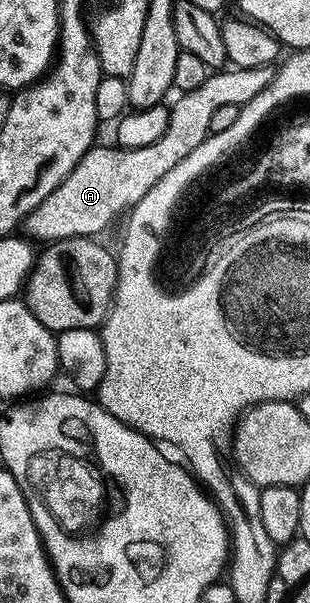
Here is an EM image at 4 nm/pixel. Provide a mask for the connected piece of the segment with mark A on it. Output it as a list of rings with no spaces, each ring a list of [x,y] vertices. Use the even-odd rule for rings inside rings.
[[[275,64],[264,68],[226,69],[211,74],[204,85],[179,96],[180,99],[171,108],[168,131],[152,147],[124,150],[112,145],[94,146],[61,187],[46,198],[40,208],[29,214],[22,225],[25,236],[45,243],[100,237],[120,215],[125,216],[138,206],[170,171],[207,140],[211,135],[214,113],[225,105],[243,108],[270,87],[277,75]]]

